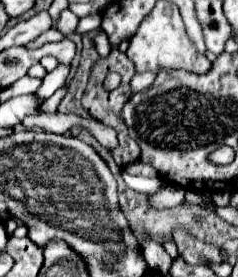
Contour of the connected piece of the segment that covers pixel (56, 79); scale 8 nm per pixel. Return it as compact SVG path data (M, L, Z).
M59 65L57 69L53 69L49 75L45 75L45 79L43 79L43 83L41 83L41 87L33 93L39 101L45 101L45 99L49 99L63 83L65 83L65 79L67 79L67 73L69 73L69 65Z

